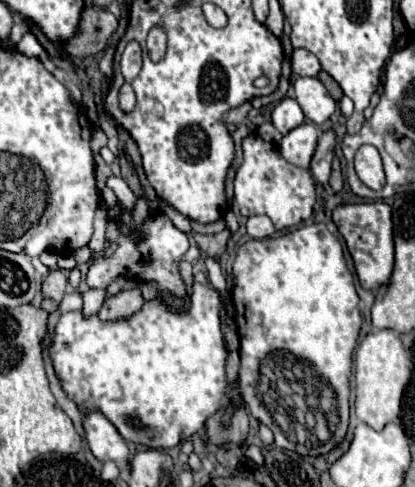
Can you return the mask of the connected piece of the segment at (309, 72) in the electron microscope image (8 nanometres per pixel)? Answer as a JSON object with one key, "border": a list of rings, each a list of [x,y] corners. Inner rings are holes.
{"border":[[[295,50],[291,56],[291,68],[301,76],[317,76],[321,72],[321,64],[315,54],[307,50]]]}

